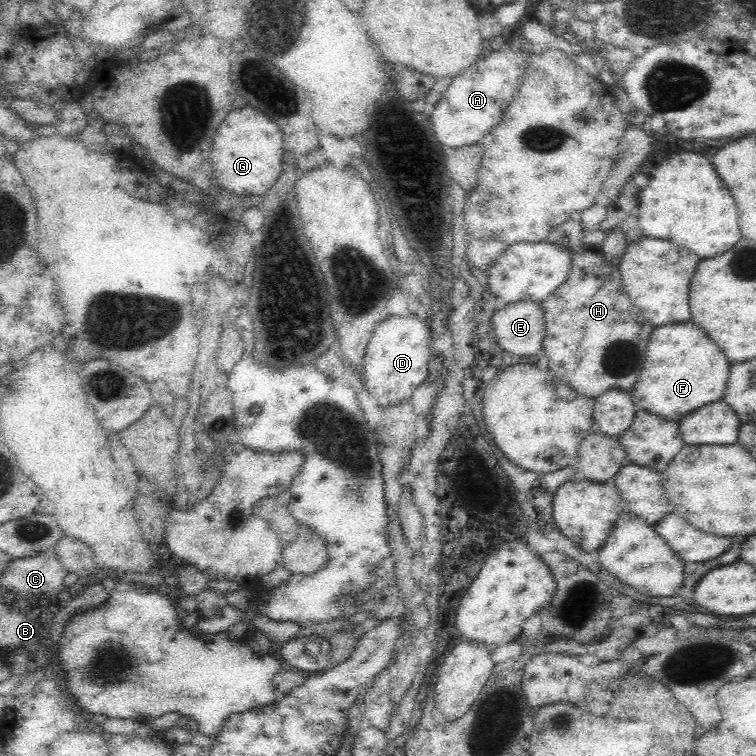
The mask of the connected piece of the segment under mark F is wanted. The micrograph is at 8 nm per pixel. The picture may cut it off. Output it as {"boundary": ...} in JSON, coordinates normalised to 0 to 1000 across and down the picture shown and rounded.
{"boundary":[[[915,426],[873,431],[860,444],[852,489],[836,513],[836,526],[841,537],[862,548],[878,550],[881,556],[899,556],[907,550],[907,545],[952,529],[960,519],[963,492],[966,479],[955,463],[926,437],[926,431]]]}

